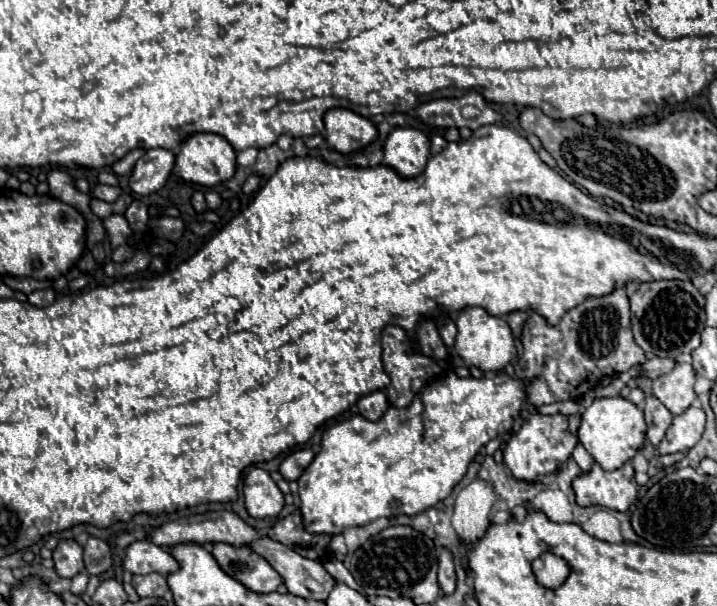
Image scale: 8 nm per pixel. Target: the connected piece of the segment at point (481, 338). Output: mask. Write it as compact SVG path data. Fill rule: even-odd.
M468 306L460 310L456 316L456 326L458 326L458 336L456 344L452 348L452 354L460 358L464 366L476 366L480 370L502 370L516 354L514 340L512 340L512 330L506 324L504 318L488 314L480 306Z

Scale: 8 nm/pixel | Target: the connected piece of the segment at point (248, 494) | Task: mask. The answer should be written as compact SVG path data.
M252 468L244 478L246 510L252 518L274 518L284 506L284 496L262 468Z

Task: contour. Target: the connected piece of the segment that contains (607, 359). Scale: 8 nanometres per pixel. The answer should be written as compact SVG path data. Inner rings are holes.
M624 286L614 288L608 296L594 298L594 304L578 304L568 310L556 326L550 326L544 316L530 310L520 340L524 354L514 368L518 378L532 380L526 397L535 408L560 400L578 402L578 398L592 390L604 376L628 372L634 364L644 364L646 360L644 350L632 340L630 302Z

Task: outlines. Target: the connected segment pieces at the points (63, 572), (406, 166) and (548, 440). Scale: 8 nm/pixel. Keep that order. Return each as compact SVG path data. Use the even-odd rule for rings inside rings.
M60 540L54 548L54 566L60 578L74 578L84 570L84 550L76 540Z
M396 128L386 144L382 164L394 168L402 178L416 178L424 172L430 158L430 142L424 132L414 128Z
M532 414L530 420L516 432L506 450L504 450L504 464L512 472L514 478L532 482L538 474L552 474L560 464L568 460L572 454L572 448L576 446L578 438L568 432L568 418L554 414L554 416L544 416L544 414Z

